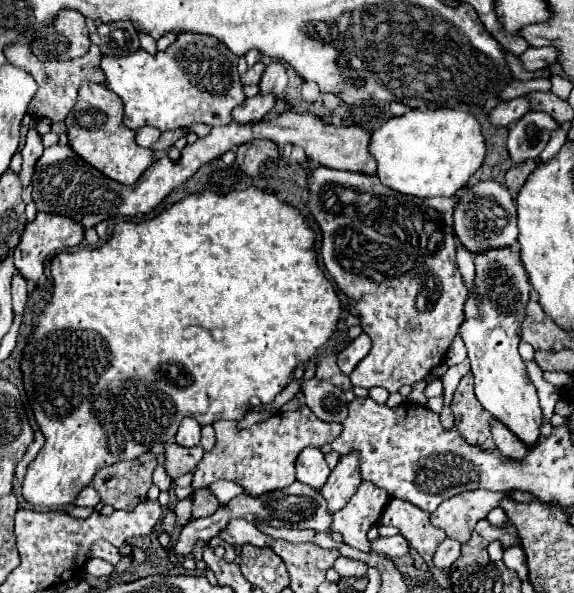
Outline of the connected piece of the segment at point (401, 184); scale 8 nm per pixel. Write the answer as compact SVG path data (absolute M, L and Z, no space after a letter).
M438 108L408 110L404 116L390 118L380 130L372 132L370 152L378 160L376 176L384 186L418 198L454 198L482 166L486 146L482 126L472 112Z

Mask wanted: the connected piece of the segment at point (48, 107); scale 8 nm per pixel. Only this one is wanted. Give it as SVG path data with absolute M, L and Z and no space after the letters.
M12 44L6 46L6 56L8 60L24 70L30 70L30 74L34 76L36 84L38 84L38 92L34 94L28 112L34 116L36 122L60 122L68 116L68 110L72 110L72 104L76 104L76 94L78 88L84 82L96 82L96 84L106 84L104 82L104 72L100 68L92 68L92 60L100 60L102 52L98 46L90 46L88 54L80 56L80 58L72 58L72 60L56 60L56 62L40 62L26 44Z

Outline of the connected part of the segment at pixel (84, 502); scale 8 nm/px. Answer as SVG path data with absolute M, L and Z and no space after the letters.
M88 486L88 488L84 488L80 494L78 494L78 498L76 498L76 506L96 506L100 502L100 496L96 494L96 490L92 488L92 486Z

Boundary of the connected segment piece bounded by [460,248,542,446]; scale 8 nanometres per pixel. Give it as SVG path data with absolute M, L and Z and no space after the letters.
M512 248L490 250L480 258L474 258L476 266L476 298L480 298L480 314L476 318L464 320L460 326L460 336L468 348L468 360L474 374L476 398L492 416L506 424L520 440L534 446L540 438L542 410L538 404L538 394L528 378L526 364L518 354L520 344L520 322L524 320L524 310L530 300L530 280L522 266L520 254Z

